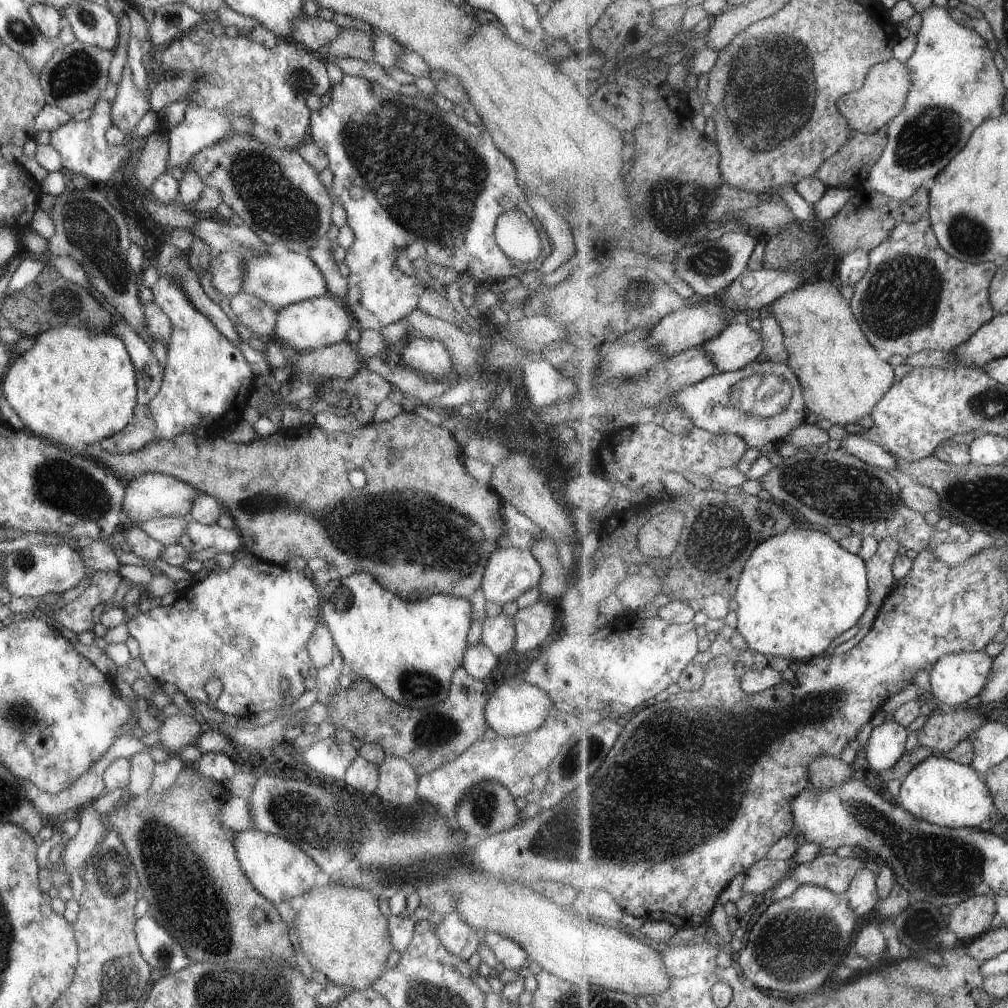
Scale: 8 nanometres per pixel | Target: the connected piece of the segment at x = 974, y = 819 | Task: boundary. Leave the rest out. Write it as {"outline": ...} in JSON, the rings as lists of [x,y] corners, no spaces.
{"outline":[[[930,756],[909,772],[902,781],[899,804],[921,820],[952,829],[971,827],[978,829],[985,820],[990,821],[996,814],[997,808],[989,785],[984,781],[980,772],[973,765],[963,765],[943,756]]]}

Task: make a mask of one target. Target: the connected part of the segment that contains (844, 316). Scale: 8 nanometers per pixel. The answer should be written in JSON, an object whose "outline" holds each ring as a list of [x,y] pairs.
{"outline":[[[827,280],[803,284],[763,309],[758,316],[765,315],[773,316],[782,327],[784,346],[789,350],[787,364],[791,366],[803,386],[807,409],[815,413],[817,418],[829,420],[834,425],[854,424],[863,416],[871,416],[885,398],[885,394],[888,394],[897,382],[895,368],[888,361],[884,361],[871,345],[860,322],[853,314],[852,306],[843,298],[840,287],[835,284]]]}

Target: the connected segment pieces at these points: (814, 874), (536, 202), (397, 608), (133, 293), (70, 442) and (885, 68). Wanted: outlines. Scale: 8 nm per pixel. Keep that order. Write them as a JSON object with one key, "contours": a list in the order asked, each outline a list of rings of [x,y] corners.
{"contours":[[[[818,855],[808,863],[796,864],[794,878],[800,884],[819,885],[844,896],[853,879],[864,867],[869,866],[855,856],[841,858],[837,855]]],[[[527,195],[527,204],[533,212],[532,219],[543,229],[551,244],[551,252],[538,268],[543,276],[548,275],[573,256],[572,232],[564,218],[540,195]]],[[[366,572],[337,576],[319,591],[320,620],[332,636],[334,650],[339,652],[345,672],[354,672],[359,679],[368,680],[388,699],[412,709],[428,707],[445,698],[450,676],[460,665],[467,648],[465,636],[472,621],[468,599],[447,593],[433,593],[422,599],[403,600],[385,590]]],[[[68,186],[61,194],[55,196],[55,202],[53,202],[48,215],[53,222],[55,232],[46,241],[45,250],[51,256],[60,256],[75,260],[85,270],[85,275],[89,278],[91,287],[103,295],[105,301],[116,310],[121,319],[126,323],[126,326],[129,326],[135,332],[139,332],[144,326],[144,314],[141,312],[142,306],[139,304],[138,298],[140,275],[135,274],[125,261],[125,254],[131,241],[128,238],[124,215],[113,208],[107,202],[105,196],[93,190],[91,186],[83,189]]],[[[63,325],[41,332],[27,352],[13,359],[2,376],[1,391],[23,427],[32,435],[77,450],[94,445],[125,428],[137,404],[135,380],[129,354],[117,336],[108,330],[92,331]]],[[[889,60],[873,66],[869,72],[865,87],[841,96],[839,100],[840,112],[844,114],[856,133],[874,134],[886,129],[907,104],[909,92],[912,88],[911,73],[905,63],[899,60]]]]}

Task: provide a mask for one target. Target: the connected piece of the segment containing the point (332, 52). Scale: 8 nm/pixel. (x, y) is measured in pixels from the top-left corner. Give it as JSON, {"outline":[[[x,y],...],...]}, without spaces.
{"outline":[[[341,27],[337,36],[326,45],[326,56],[345,57],[362,61],[372,60],[372,37],[355,28]]]}

